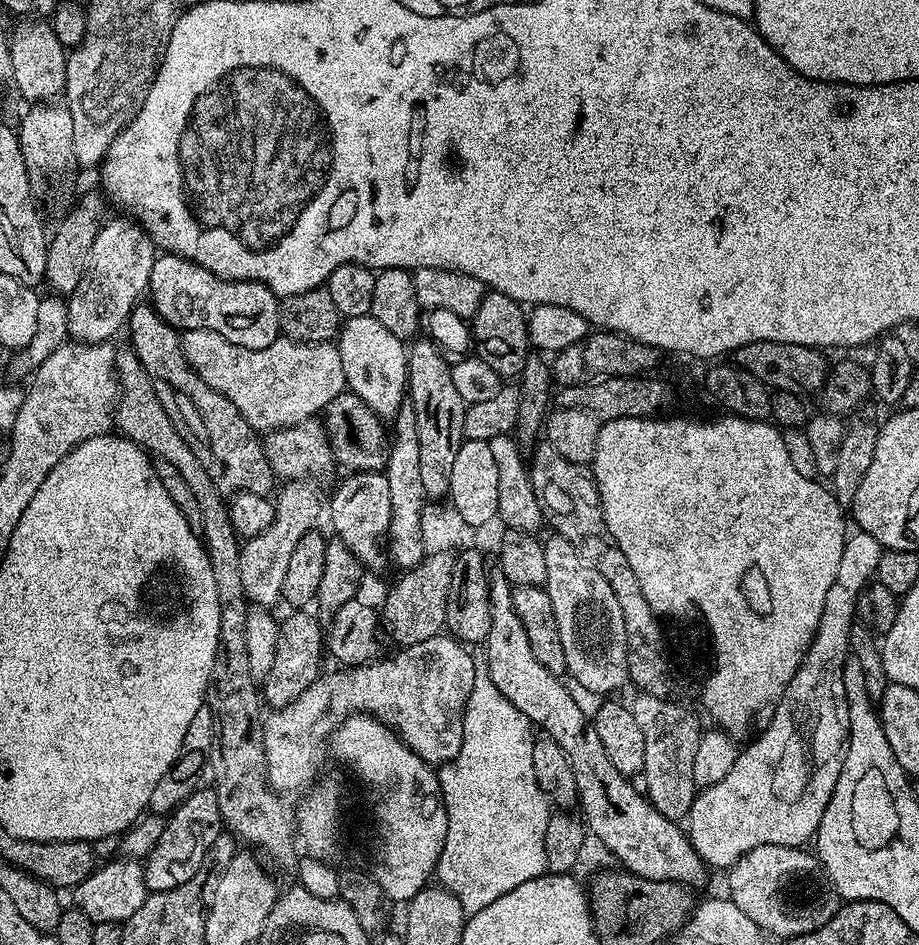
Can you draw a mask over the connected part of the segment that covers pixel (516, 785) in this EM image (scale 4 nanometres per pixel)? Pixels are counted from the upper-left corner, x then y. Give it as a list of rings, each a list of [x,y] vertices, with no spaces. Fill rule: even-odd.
[[[477,667],[474,690],[470,690],[470,698],[464,711],[464,733],[460,753],[455,760],[443,765],[438,772],[448,826],[446,842],[434,876],[443,887],[454,894],[454,898],[458,898],[465,917],[478,914],[478,910],[490,906],[490,902],[502,898],[502,894],[510,894],[510,890],[522,886],[522,882],[530,882],[545,875],[548,867],[546,826],[550,822],[554,808],[549,795],[535,780],[532,762],[535,739],[534,726],[498,690],[498,686],[488,676],[487,667]]]

